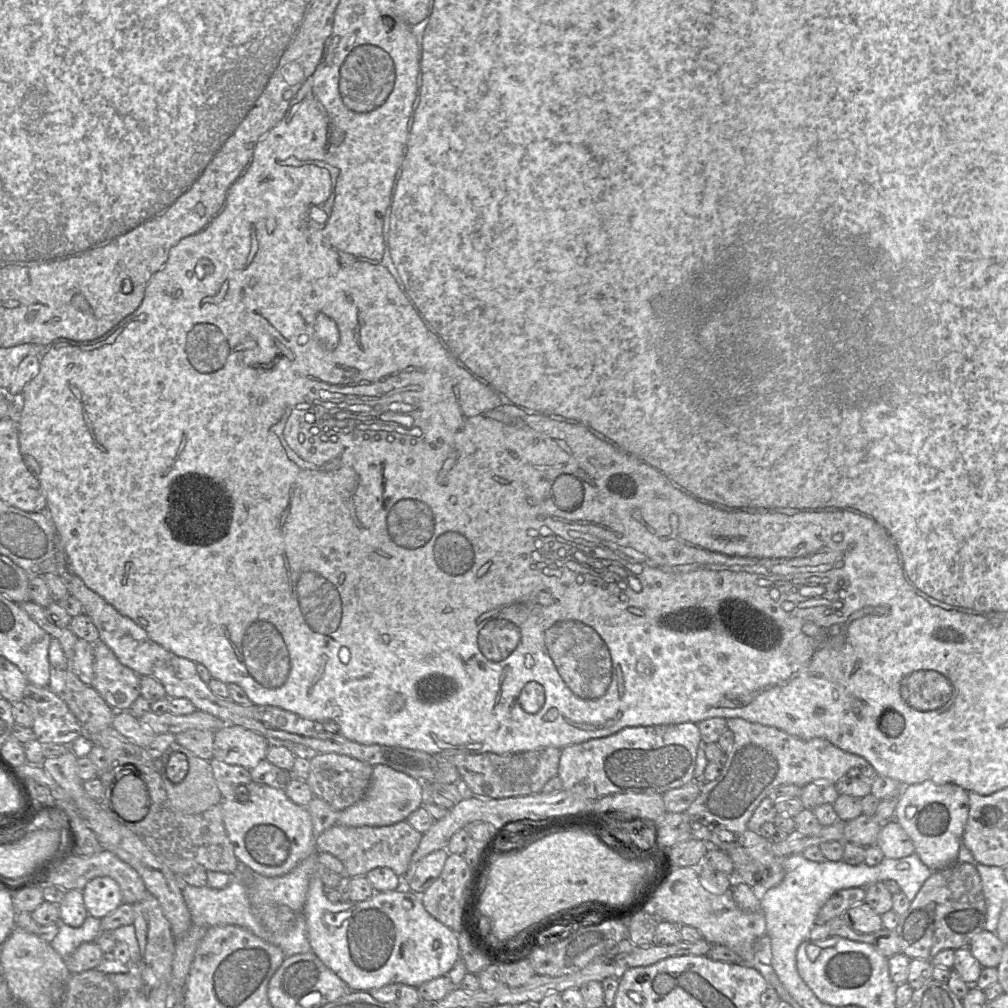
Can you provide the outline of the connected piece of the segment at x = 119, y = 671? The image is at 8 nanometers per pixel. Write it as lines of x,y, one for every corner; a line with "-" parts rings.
101,641
93,644
93,680
91,686
115,711
128,711
140,696
140,677
123,665

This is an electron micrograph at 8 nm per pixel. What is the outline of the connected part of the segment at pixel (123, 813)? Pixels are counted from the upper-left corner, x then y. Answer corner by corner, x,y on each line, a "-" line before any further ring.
132,773
117,782
111,801
115,812
129,822
142,820
150,807
150,795
146,783

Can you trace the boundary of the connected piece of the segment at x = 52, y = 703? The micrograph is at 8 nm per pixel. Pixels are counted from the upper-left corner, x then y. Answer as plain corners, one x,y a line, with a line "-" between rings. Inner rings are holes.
28,684
22,693
21,701
33,714
32,730
41,744
70,745
82,735
82,726
62,695
53,693
48,687

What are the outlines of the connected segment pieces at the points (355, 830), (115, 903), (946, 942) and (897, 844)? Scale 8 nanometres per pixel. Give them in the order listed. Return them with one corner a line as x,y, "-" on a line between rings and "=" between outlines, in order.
406,820
387,826
344,826
334,824
316,838
318,852
328,852
344,865
347,876
361,877
378,867
392,869
402,877
409,869
412,854
417,849
423,833
416,830
=
110,877
90,880
82,893
88,915
99,919
109,915
123,903
120,887
=
955,862
934,871
924,882
908,910
900,915
894,930
902,954
910,959
930,961
942,950
969,948
973,938
985,929
986,901
977,869
=
894,818
882,824
875,845
886,858
903,858
915,852
912,840

